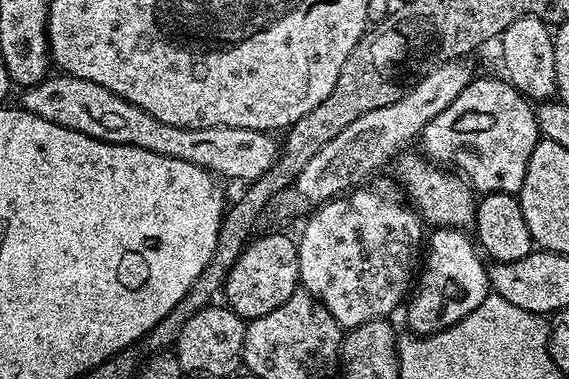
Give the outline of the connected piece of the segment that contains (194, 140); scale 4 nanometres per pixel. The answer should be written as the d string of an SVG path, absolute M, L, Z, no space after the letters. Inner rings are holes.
M50 74L20 94L20 107L39 118L47 118L47 122L55 122L67 130L82 132L103 142L139 146L167 158L179 158L183 162L205 168L226 181L258 180L277 161L279 144L277 140L273 141L274 137L268 132L246 128L167 126L167 122L159 122L159 118L151 118L151 114L139 110L139 106L119 98L119 94L111 94L107 86L99 86L99 82L87 82L87 78Z

